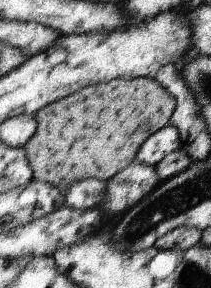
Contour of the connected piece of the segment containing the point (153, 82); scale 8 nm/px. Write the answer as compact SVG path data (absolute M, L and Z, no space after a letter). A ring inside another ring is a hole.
M148 77L113 79L108 83L89 85L45 105L34 114L37 121L36 131L24 146L33 180L45 181L61 192L83 179L108 181L135 160L139 147L149 136L170 124L175 107L175 97L157 79Z

